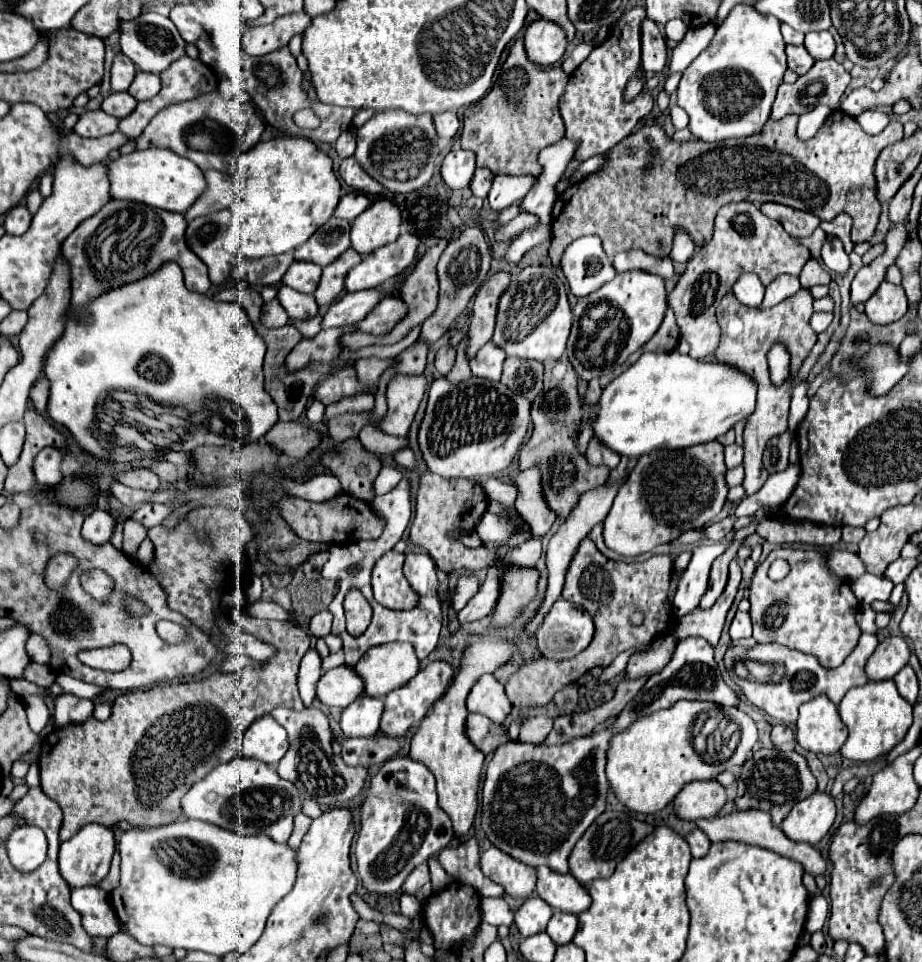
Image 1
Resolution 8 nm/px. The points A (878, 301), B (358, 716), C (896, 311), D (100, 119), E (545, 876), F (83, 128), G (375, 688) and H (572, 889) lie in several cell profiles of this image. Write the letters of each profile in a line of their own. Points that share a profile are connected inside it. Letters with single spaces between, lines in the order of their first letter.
A C
B
D F
E H
G

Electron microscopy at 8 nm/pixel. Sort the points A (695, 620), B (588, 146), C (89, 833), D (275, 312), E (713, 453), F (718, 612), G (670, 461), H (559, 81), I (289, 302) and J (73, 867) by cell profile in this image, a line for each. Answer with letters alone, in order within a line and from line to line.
A F
B
C J
D
E G
H
I

